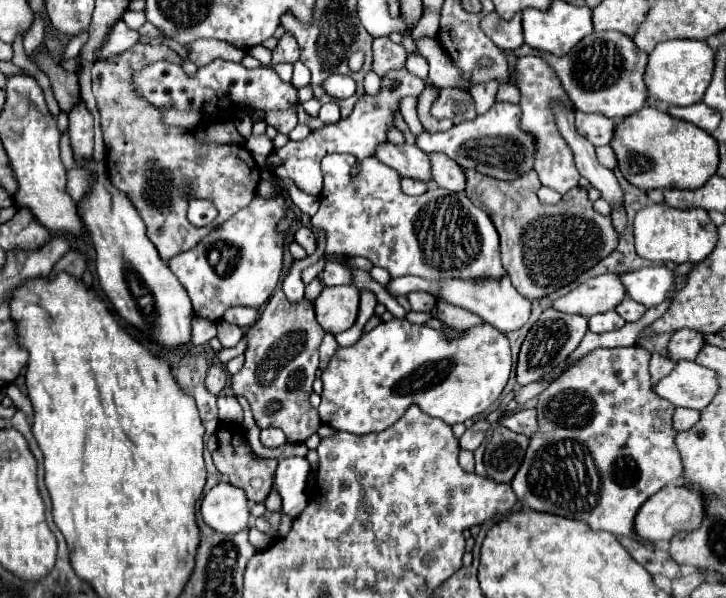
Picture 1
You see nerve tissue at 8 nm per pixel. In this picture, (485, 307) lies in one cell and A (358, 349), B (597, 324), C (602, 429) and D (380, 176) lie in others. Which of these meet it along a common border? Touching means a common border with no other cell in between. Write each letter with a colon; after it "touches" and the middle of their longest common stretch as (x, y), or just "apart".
A: touches (496, 327)
B: apart
C: apart
D: touches (449, 278)

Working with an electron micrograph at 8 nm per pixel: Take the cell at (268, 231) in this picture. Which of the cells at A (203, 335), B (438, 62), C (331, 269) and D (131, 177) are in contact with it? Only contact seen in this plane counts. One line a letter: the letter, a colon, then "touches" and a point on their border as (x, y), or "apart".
A: touches (205, 318)
B: apart
C: apart
D: touches (213, 229)

